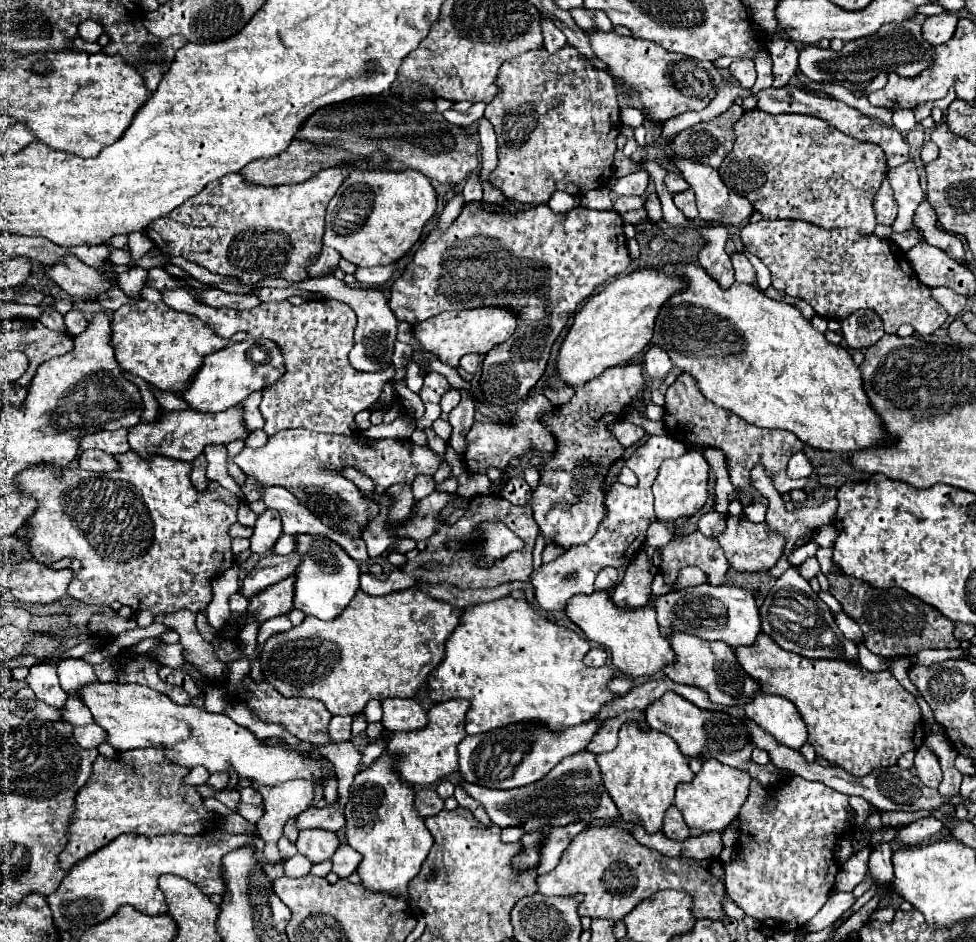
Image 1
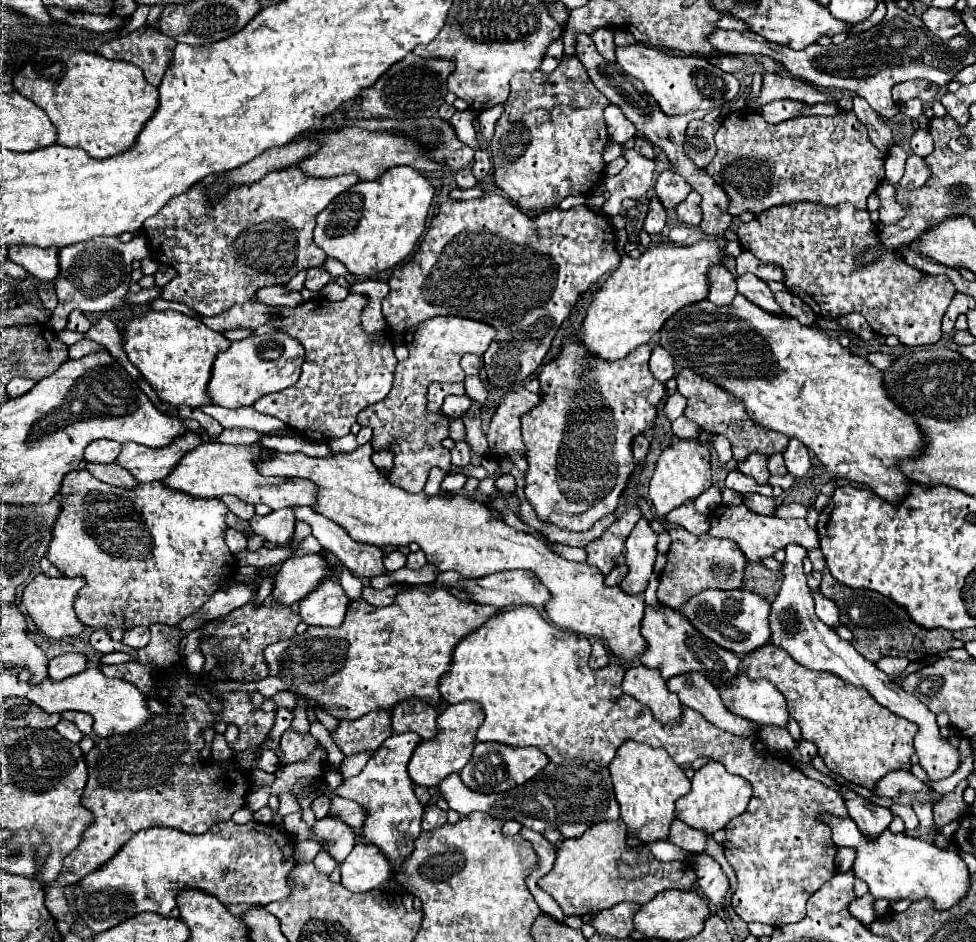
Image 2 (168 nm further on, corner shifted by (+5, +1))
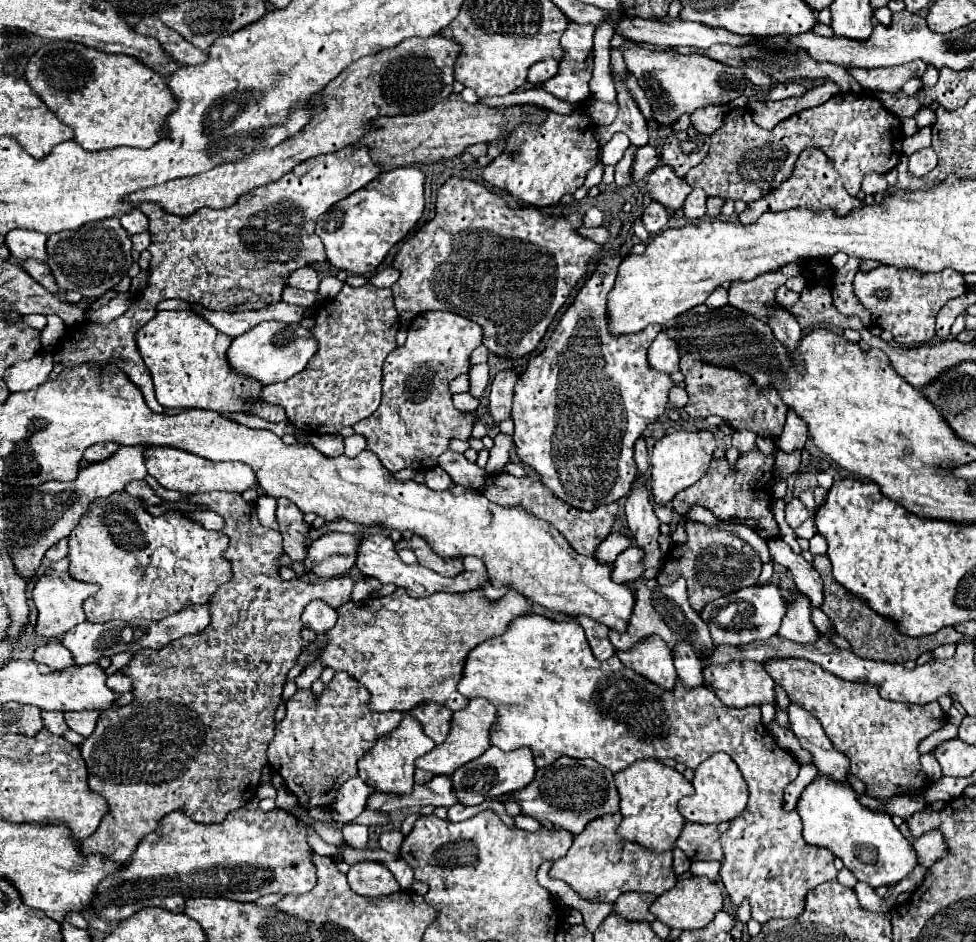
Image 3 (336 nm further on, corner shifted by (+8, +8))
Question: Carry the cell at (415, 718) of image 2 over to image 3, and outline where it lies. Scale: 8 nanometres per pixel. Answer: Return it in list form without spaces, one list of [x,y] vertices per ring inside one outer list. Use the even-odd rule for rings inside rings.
[[[432,702],[432,704],[418,704],[418,708],[412,708],[408,714],[422,724],[424,734],[430,736],[436,744],[440,744],[446,738],[452,718],[450,708]]]

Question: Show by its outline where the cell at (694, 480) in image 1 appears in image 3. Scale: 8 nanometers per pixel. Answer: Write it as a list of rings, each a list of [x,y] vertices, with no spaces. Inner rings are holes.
[[[674,432],[656,440],[650,466],[652,466],[652,496],[656,504],[668,504],[680,490],[698,482],[712,460],[716,438],[712,432]]]

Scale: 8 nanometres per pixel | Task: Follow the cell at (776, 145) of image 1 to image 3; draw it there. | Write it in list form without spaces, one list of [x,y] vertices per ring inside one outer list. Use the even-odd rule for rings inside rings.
[[[838,92],[818,108],[802,110],[782,120],[772,130],[764,130],[754,124],[748,108],[732,108],[724,116],[722,128],[714,132],[708,156],[686,174],[686,182],[692,188],[702,188],[708,196],[734,202],[744,200],[750,204],[786,182],[794,172],[798,156],[810,146],[820,148],[828,156],[844,180],[848,194],[856,196],[866,174],[886,174],[900,162],[900,118],[890,114],[880,100],[864,94],[852,96],[846,92]]]

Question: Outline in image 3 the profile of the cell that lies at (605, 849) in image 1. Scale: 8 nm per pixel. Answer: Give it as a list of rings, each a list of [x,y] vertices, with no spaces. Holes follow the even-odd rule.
[[[604,814],[594,818],[586,828],[574,836],[574,842],[566,856],[558,858],[548,876],[566,882],[580,898],[588,902],[614,902],[624,892],[650,892],[662,894],[676,884],[672,868],[672,852],[654,854],[638,842],[622,840],[614,834],[614,824],[620,824],[622,814]]]

